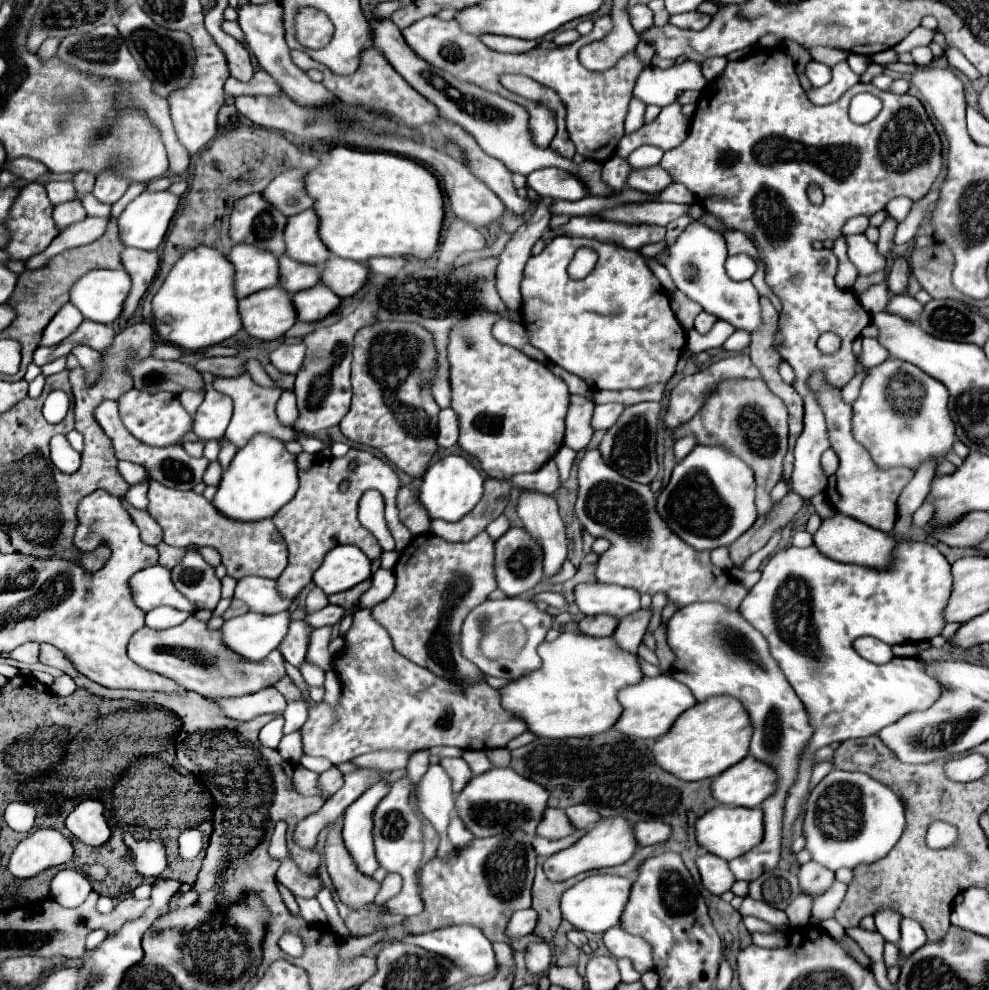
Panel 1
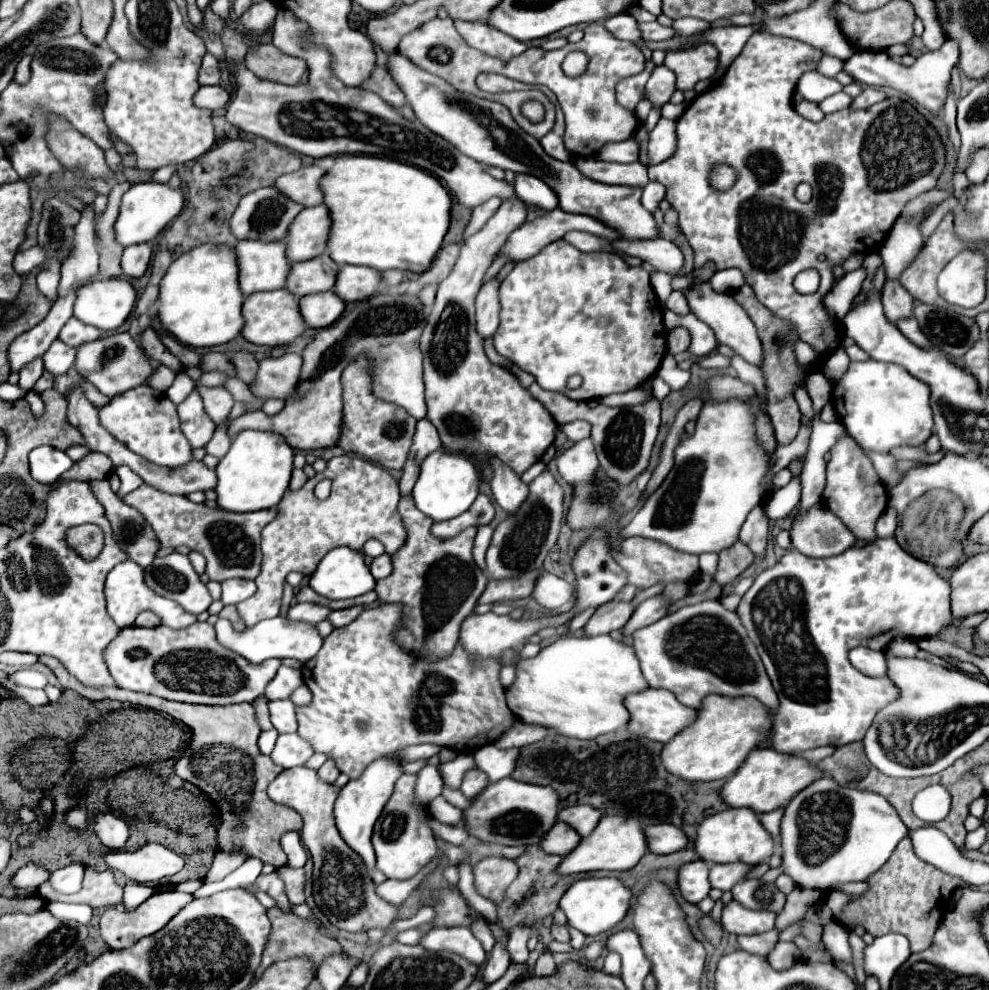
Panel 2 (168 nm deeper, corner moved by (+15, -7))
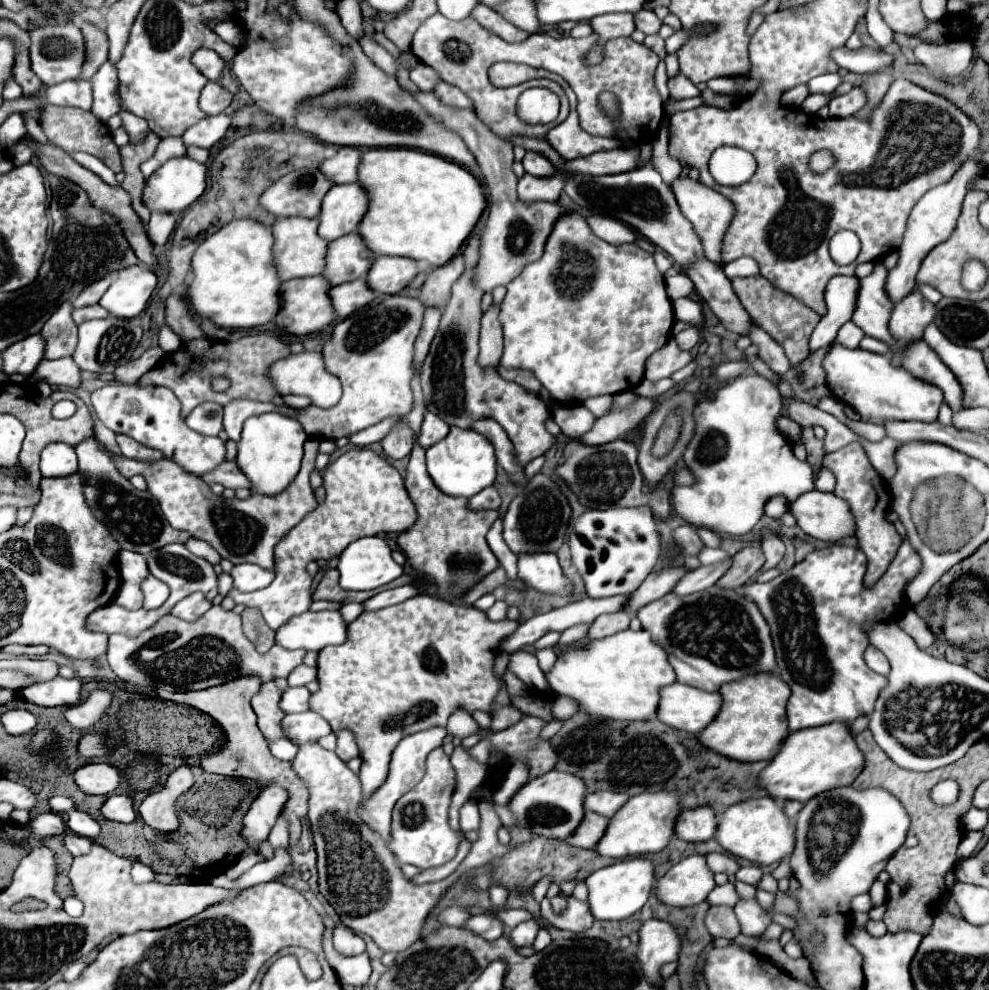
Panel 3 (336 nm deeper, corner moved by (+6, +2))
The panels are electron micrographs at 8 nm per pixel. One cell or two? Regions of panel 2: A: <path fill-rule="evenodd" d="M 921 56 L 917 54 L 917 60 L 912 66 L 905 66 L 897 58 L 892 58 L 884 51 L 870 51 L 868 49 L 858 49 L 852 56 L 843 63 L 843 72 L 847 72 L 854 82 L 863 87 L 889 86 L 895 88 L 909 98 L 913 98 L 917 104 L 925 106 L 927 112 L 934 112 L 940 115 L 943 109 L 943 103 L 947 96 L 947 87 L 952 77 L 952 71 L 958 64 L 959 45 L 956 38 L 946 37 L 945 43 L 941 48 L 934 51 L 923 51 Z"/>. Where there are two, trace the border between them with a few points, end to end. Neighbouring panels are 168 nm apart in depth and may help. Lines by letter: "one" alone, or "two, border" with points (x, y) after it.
A: one

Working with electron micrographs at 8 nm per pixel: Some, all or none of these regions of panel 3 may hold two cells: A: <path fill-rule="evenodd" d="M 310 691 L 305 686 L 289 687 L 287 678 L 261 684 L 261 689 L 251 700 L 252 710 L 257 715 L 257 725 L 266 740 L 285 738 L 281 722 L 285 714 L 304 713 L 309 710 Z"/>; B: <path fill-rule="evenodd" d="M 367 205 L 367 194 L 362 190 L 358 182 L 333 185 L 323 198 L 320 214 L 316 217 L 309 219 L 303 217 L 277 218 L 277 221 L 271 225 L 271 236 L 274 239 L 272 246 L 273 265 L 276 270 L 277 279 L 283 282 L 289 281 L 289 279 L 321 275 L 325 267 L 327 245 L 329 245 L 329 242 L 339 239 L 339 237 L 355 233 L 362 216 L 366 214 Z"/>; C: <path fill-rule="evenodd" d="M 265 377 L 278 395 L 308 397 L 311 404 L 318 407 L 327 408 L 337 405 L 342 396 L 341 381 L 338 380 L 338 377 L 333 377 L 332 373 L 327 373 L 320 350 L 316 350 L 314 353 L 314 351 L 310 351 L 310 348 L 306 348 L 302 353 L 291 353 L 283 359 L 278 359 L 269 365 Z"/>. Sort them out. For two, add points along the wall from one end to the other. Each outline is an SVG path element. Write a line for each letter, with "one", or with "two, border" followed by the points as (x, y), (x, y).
A: two, border (289, 688), (281, 695), (278, 702), (279, 708), (285, 713)
B: two, border (317, 215), (317, 234), (328, 242)
C: one

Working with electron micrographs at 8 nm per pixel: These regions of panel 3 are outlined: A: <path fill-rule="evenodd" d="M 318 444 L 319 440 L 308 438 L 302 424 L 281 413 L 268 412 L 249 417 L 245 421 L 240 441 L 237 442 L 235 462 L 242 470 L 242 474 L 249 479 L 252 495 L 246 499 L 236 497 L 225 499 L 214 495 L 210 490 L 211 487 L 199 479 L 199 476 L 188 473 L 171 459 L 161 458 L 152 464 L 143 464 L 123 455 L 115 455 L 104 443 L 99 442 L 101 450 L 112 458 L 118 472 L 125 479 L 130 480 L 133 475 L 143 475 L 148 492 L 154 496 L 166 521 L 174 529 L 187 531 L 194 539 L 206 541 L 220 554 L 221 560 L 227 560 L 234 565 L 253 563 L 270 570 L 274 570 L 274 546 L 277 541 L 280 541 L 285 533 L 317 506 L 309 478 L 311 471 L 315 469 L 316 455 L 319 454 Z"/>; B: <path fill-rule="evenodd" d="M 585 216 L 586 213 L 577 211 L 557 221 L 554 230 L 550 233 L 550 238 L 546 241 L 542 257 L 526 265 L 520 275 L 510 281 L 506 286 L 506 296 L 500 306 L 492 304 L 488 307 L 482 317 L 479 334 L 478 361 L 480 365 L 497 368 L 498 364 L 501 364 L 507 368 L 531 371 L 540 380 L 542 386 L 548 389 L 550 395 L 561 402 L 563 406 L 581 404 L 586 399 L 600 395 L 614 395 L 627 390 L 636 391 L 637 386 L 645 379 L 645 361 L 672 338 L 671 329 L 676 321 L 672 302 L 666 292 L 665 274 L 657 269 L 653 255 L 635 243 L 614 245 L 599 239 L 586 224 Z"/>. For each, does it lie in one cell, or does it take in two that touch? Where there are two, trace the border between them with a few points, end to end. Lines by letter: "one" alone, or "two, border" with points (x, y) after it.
A: two, border (308, 438), (302, 445), (303, 453), (297, 474), (289, 484), (276, 494), (252, 494)
B: two, border (500, 306), (498, 315), (502, 328), (500, 363)

